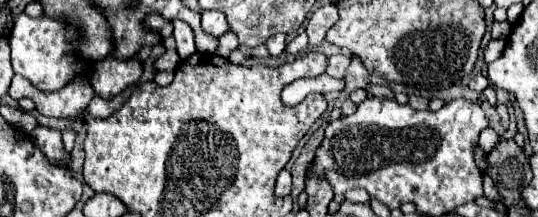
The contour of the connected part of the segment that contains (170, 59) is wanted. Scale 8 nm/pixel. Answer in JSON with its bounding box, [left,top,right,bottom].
[154,50,180,72]

